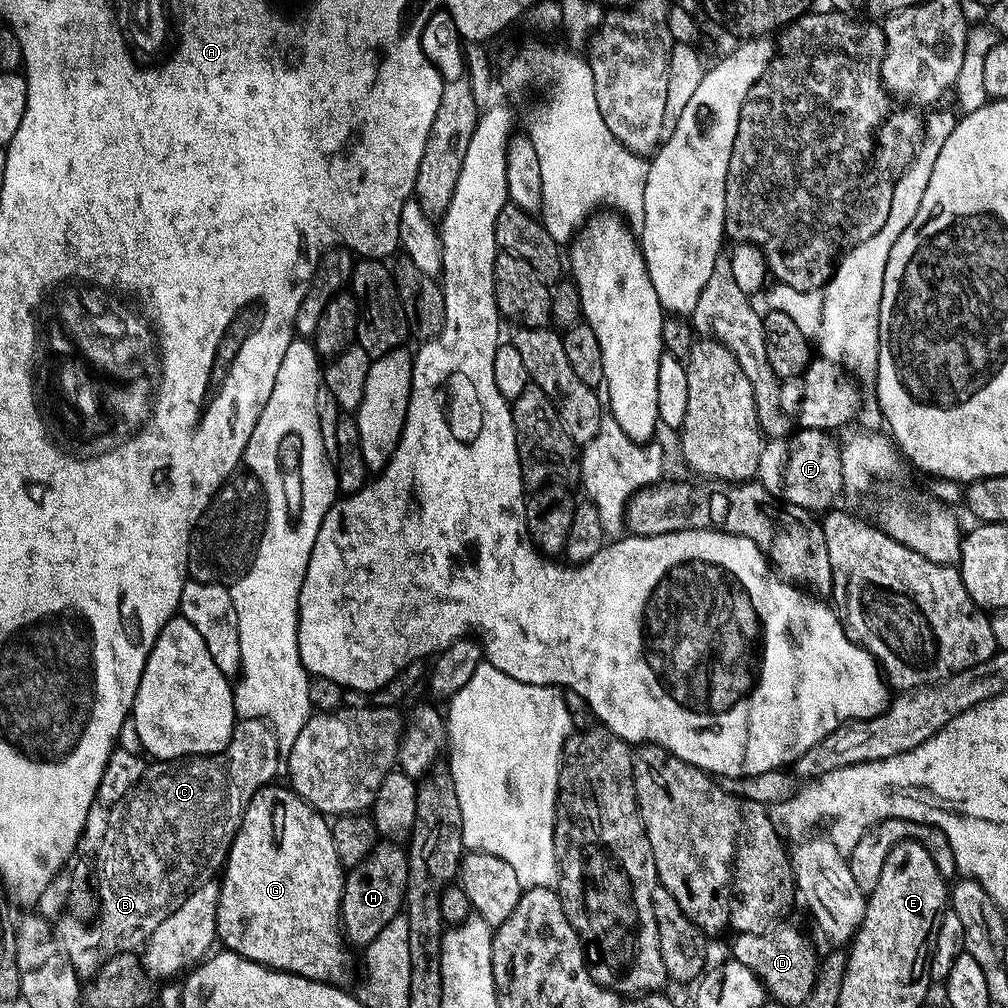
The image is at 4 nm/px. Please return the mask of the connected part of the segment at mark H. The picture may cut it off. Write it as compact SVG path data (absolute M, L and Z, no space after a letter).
M380 842L372 849L372 853L360 864L355 864L345 875L343 898L340 903L341 927L345 939L359 948L369 945L376 934L401 913L403 909L404 891L408 888L408 853L396 842Z

